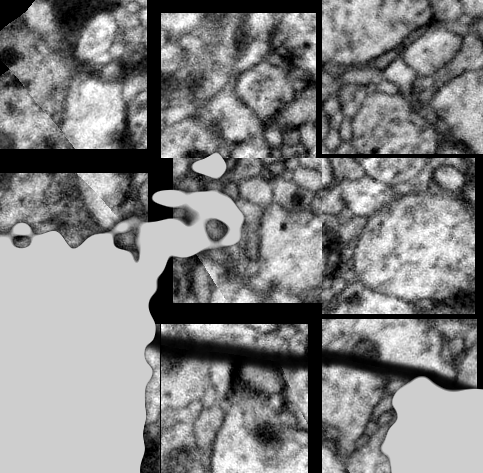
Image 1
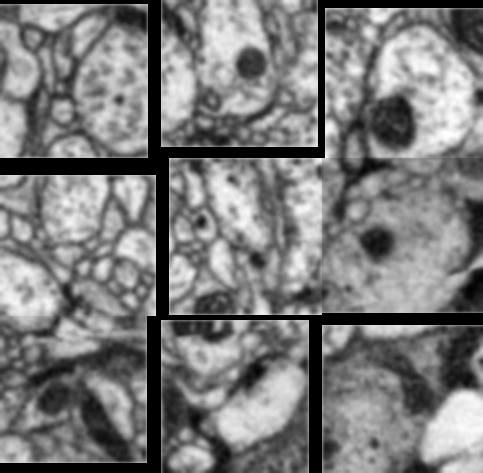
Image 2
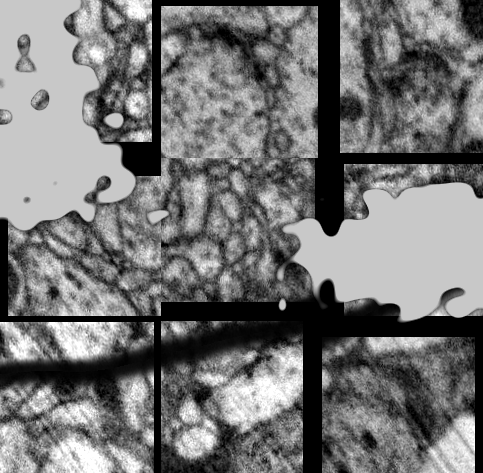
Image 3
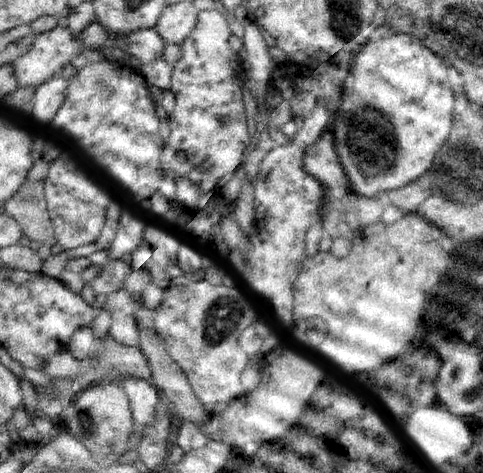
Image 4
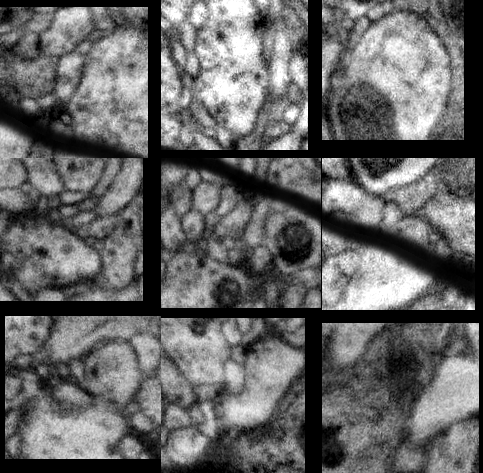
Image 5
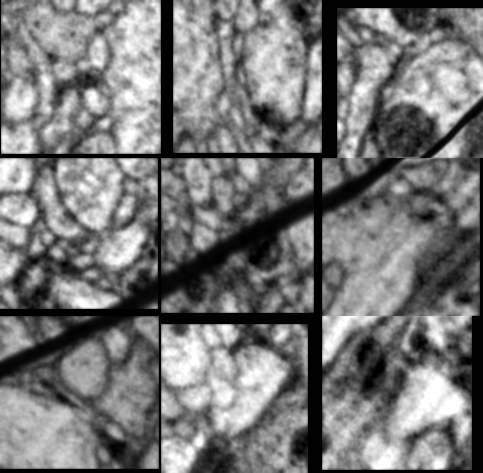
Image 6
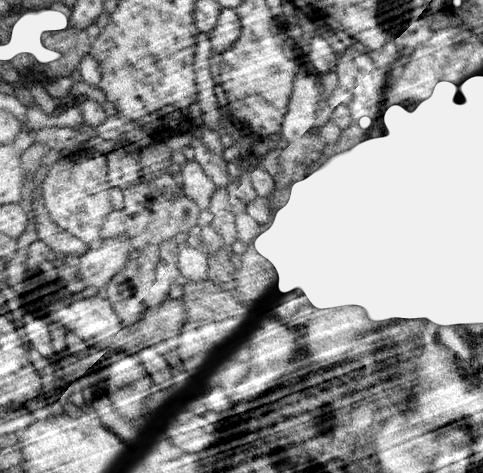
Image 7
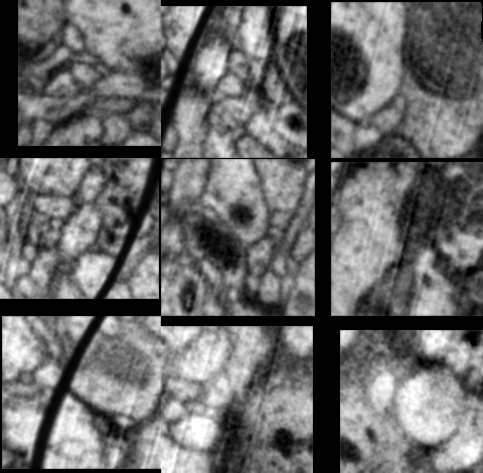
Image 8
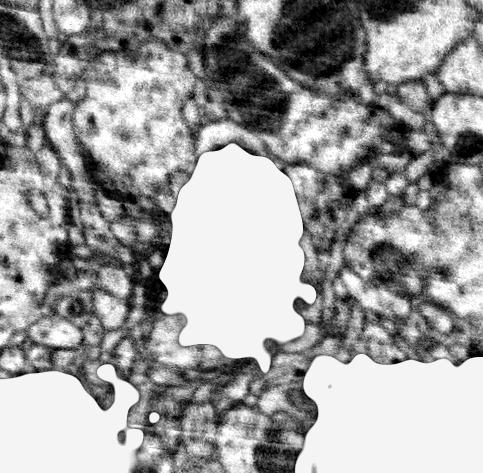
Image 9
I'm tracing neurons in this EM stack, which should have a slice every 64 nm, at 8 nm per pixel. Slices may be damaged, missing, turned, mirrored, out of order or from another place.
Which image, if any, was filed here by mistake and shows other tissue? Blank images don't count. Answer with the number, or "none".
9

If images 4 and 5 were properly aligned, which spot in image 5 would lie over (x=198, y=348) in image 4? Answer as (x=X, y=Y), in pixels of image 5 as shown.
(x=185, y=330)

